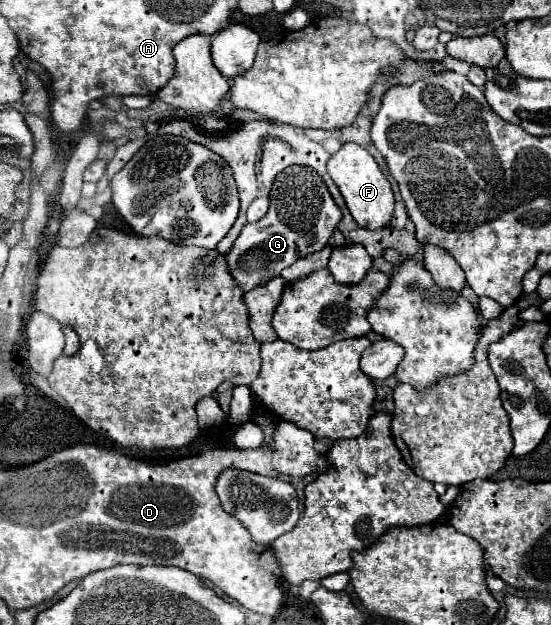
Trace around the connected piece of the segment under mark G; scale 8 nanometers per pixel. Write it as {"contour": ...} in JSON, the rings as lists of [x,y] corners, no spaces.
{"contour":[[[287,167],[273,181],[271,195],[273,195],[273,201],[271,201],[269,213],[257,223],[247,223],[243,227],[243,231],[239,233],[237,241],[233,243],[231,251],[225,255],[227,257],[227,265],[229,265],[229,273],[233,273],[233,279],[237,281],[241,291],[245,291],[245,293],[255,289],[255,287],[259,287],[259,285],[263,285],[263,283],[267,283],[267,281],[271,281],[273,277],[281,275],[281,271],[285,267],[293,265],[299,257],[305,257],[307,253],[323,249],[327,245],[329,237],[333,235],[337,223],[341,221],[341,211],[335,205],[331,193],[327,191],[327,185],[309,167]]]}

